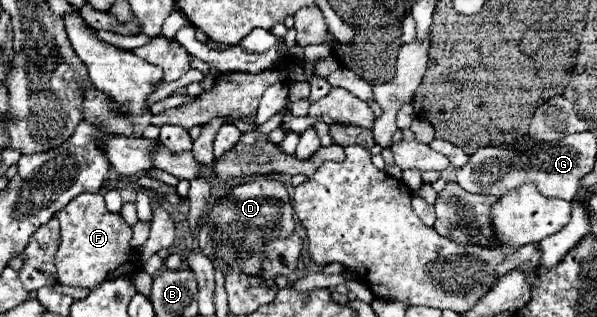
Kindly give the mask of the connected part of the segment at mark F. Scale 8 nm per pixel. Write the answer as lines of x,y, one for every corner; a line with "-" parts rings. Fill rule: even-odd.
98,192
96,194
80,194
80,196
76,196
76,200
72,200
68,206
58,210
54,216
60,222
60,246
58,246
58,252
54,258
54,266
58,270
60,284
94,292
102,282
118,278
118,276
132,276
140,268
138,250
130,246
132,228
124,222
122,214
108,212
102,194
98,194

